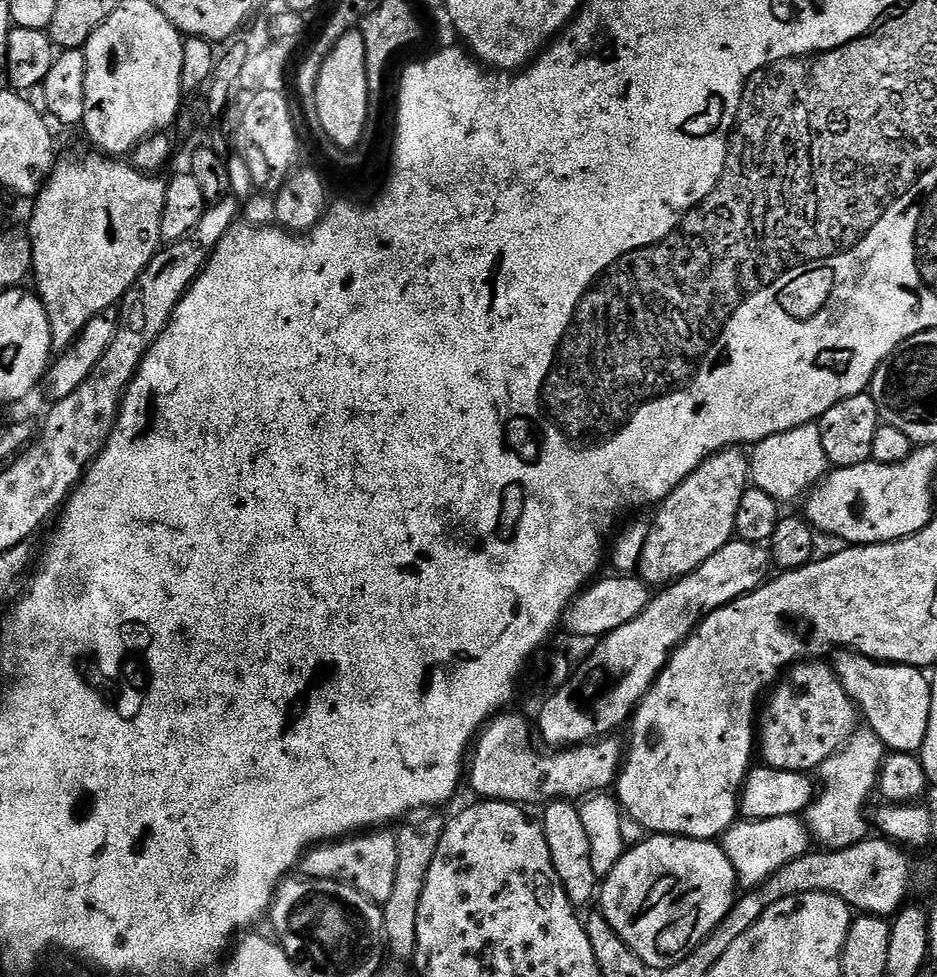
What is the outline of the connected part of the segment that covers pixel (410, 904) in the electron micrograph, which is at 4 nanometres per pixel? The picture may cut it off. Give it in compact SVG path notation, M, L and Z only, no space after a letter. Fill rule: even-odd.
M417 810L409 812L403 823L399 825L401 828L398 828L398 831L396 832L396 841L398 842L398 867L396 867L394 873L394 887L392 893L390 893L390 898L382 906L384 909L384 913L382 914L382 922L384 923L384 942L387 955L391 957L391 959L393 956L396 960L411 961L416 955L416 943L418 942L418 905L422 902L422 890L426 890L426 874L430 874L430 862L434 862L434 854L438 854L438 842L442 842L442 834L444 833L444 825L446 823L445 817L440 817L440 814L441 813L436 810Z

